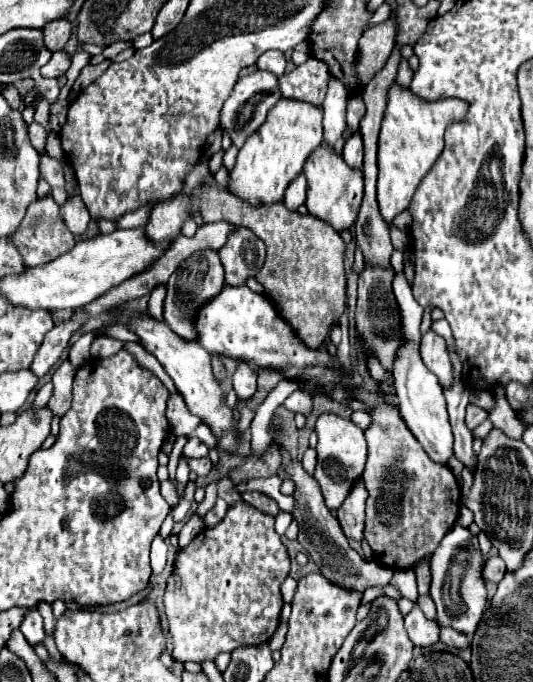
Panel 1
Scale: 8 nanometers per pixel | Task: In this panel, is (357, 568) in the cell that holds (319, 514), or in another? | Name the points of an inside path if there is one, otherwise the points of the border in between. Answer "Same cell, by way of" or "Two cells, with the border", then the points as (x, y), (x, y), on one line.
Same cell, by way of (328, 546)

